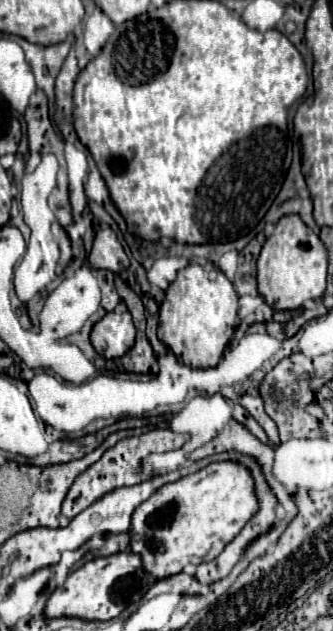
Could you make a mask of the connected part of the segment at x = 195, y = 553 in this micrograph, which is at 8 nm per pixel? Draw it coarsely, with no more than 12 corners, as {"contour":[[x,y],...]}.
{"contour":[[241,463],[163,485],[131,521],[157,579],[215,559],[259,509]]}

